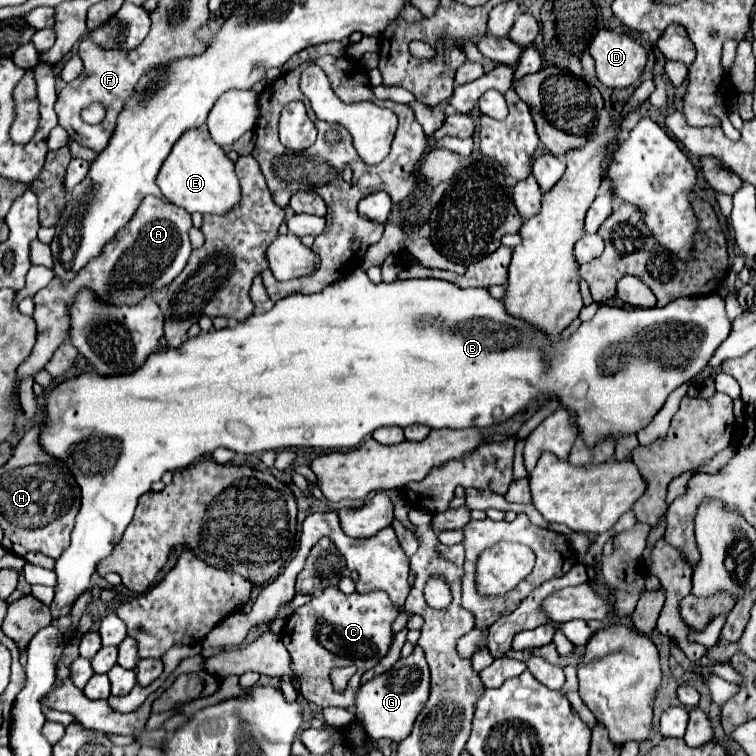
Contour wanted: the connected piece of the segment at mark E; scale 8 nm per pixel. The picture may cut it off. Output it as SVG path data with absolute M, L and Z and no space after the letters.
M204 128L188 130L180 136L164 160L156 184L172 204L188 210L190 214L226 214L240 200L240 186L234 174L234 164L224 154L224 150L212 142L208 130Z

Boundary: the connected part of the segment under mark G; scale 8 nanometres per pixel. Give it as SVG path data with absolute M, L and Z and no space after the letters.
M416 646L414 652L408 658L400 658L392 666L392 670L378 674L378 678L372 678L370 682L358 688L352 712L356 714L356 722L364 728L368 738L388 738L400 742L410 734L416 716L420 714L424 702L428 700L428 692L430 692L428 664L424 660L422 648Z

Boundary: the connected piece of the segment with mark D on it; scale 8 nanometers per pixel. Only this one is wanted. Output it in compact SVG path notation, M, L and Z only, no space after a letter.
M602 28L588 44L590 56L596 60L598 80L608 88L628 88L640 76L648 60L648 52L630 34Z

